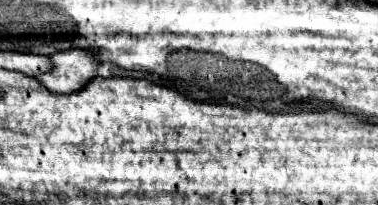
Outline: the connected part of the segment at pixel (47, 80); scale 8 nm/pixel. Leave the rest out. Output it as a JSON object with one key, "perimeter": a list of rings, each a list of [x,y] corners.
{"perimeter":[[[61,50],[49,56],[53,68],[45,74],[37,76],[37,80],[51,92],[71,94],[83,88],[83,84],[95,76],[95,68],[99,62],[87,50]]]}

